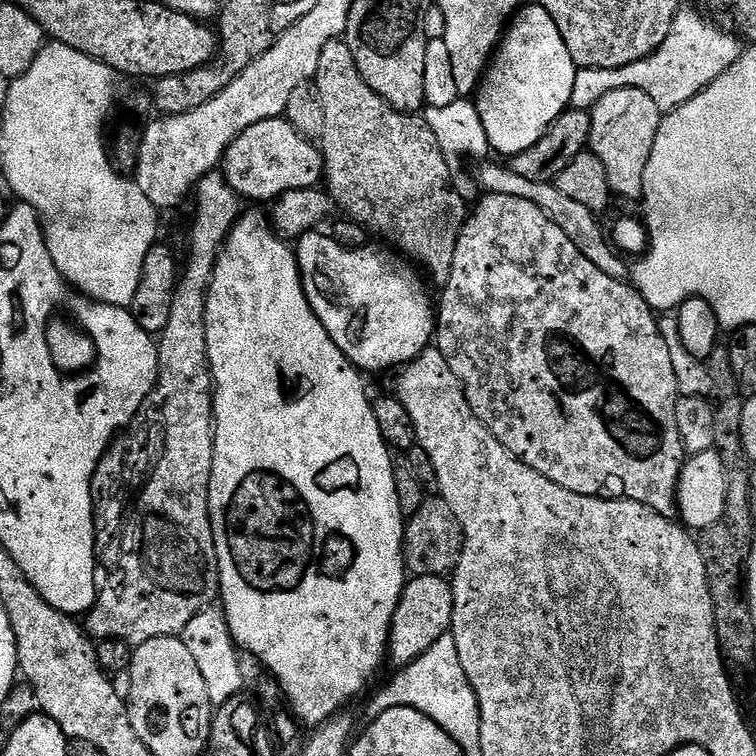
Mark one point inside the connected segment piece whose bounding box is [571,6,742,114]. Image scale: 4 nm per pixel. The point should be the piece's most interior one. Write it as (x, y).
(695, 54)

